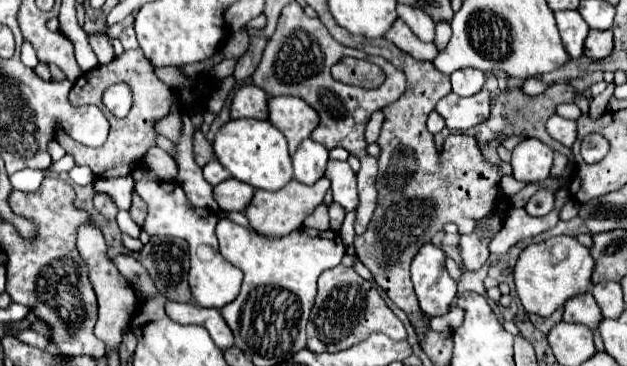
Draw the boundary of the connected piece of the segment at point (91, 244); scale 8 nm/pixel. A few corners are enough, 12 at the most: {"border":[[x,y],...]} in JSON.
{"border":[[92,224],[78,228],[78,252],[98,298],[96,338],[116,350],[136,296],[106,256]]}

